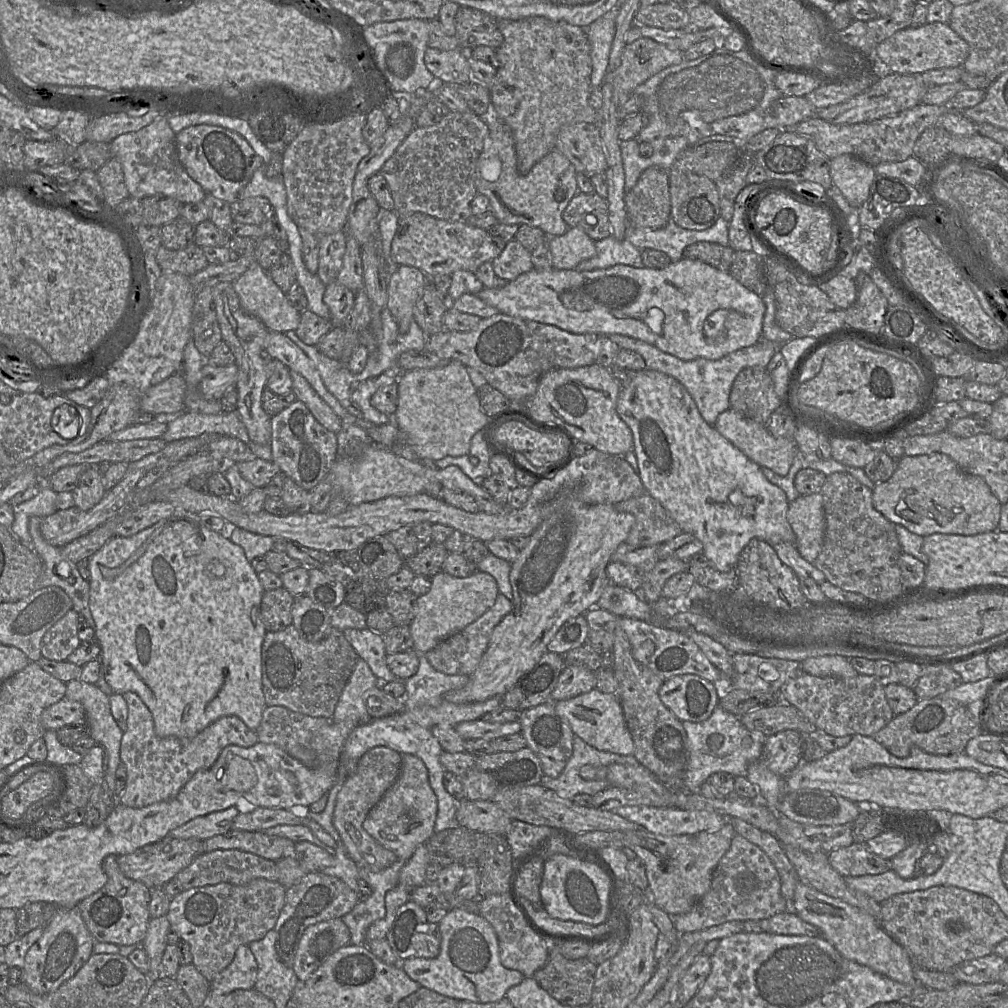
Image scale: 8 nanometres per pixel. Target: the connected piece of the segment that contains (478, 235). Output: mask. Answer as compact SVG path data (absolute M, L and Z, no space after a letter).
M414 212L398 215L396 233L391 243L391 259L397 265L412 266L428 278L438 274L451 275L457 270L475 273L478 267L500 255L506 241L467 222L452 222Z

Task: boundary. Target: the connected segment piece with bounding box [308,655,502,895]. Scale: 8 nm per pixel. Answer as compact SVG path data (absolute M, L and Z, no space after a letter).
M419 655L419 667L417 672L403 681L405 686L404 710L399 714L370 719L364 724L356 726L346 738L337 770L337 782L328 792L328 801L325 809L320 813L308 812L308 818L319 824L336 842L333 864L323 868L322 873L339 878L350 889L360 895L357 885L358 867L349 857L342 840L333 826L332 815L336 805L336 799L344 782L352 774L361 756L368 750L377 746L386 746L399 754L412 754L420 758L428 771L430 787L437 797L438 810L434 825L434 831L440 832L449 828L459 827L455 819L458 801L451 796L443 785L445 769L440 762L442 748L438 740L432 734L434 726L455 727L458 723L481 719L483 715L497 709L502 705L502 696L494 696L481 702L454 704L444 700L443 695L452 690L464 687L469 681L466 675L448 675L436 671L424 657Z

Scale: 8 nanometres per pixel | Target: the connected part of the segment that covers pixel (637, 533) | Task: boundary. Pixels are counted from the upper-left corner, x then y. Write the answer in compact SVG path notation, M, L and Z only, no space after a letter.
M647 492L619 502L615 508L635 517L635 523L625 540L633 547L659 546L682 532L669 512Z

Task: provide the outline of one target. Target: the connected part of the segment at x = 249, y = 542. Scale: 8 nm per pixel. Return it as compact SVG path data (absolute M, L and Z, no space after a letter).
M225 522L224 529L219 533L233 543L241 546L245 552L245 556L249 562L255 557L265 556L266 553L272 551L273 543L277 538L255 534L242 528L235 527L234 524Z

